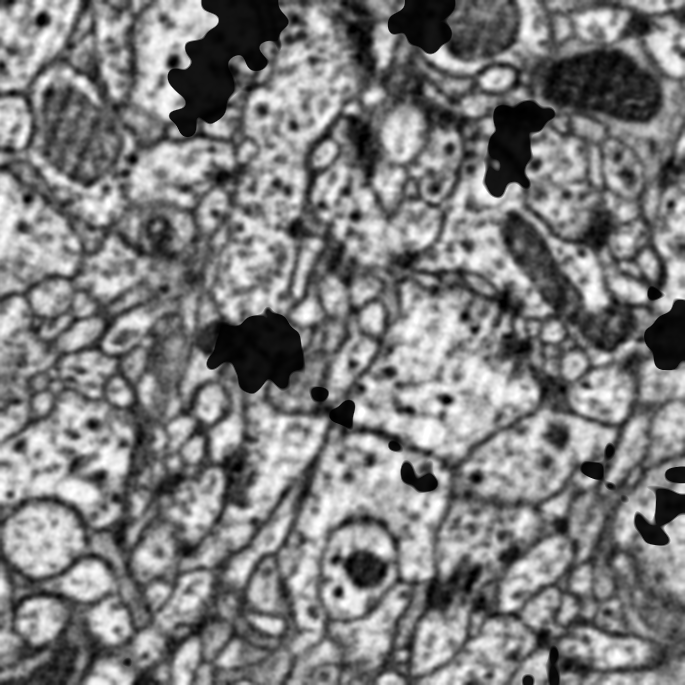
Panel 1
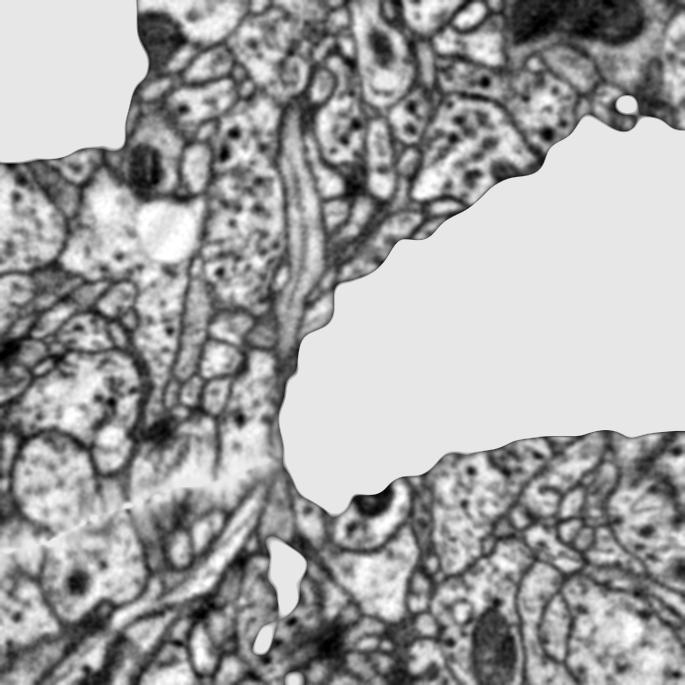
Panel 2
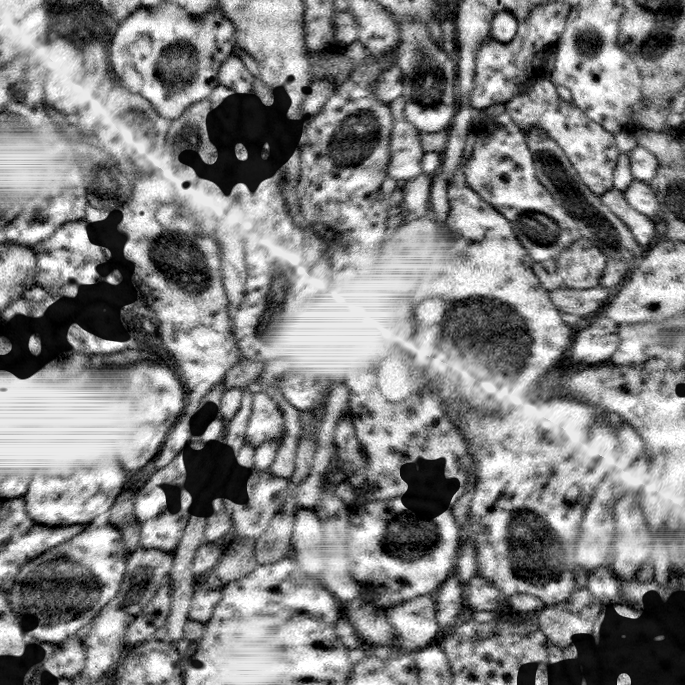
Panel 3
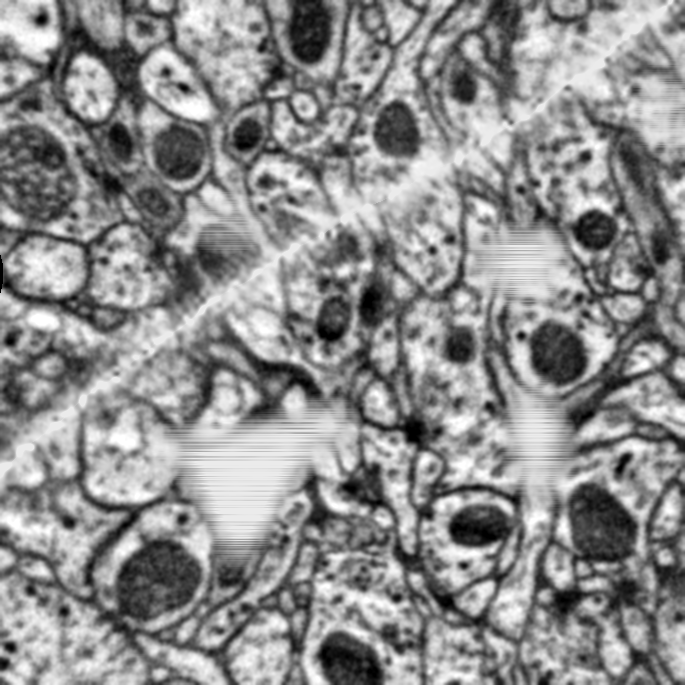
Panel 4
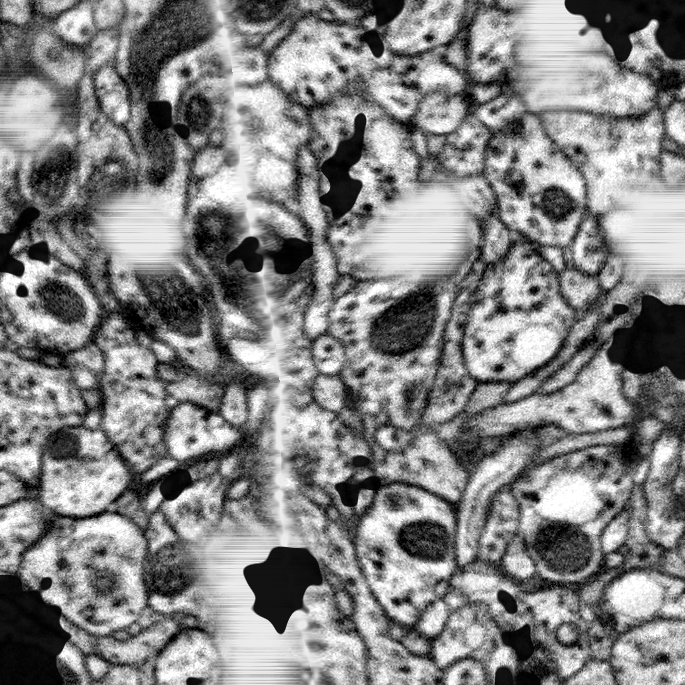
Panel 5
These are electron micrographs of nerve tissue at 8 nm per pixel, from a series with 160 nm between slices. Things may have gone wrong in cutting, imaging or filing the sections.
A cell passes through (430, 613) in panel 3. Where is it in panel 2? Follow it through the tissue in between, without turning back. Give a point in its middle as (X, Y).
(380, 581)

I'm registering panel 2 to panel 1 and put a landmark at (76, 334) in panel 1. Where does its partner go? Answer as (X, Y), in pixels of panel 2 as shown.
(78, 301)

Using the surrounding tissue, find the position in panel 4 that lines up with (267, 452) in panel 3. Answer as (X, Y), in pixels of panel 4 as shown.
(340, 459)

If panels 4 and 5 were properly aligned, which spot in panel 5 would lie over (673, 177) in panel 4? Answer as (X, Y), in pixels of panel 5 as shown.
(627, 142)

